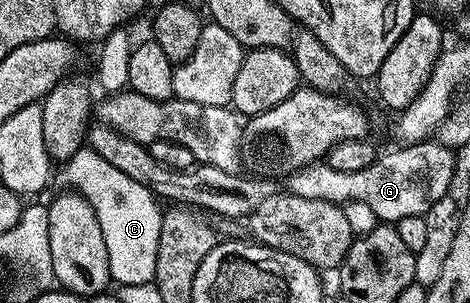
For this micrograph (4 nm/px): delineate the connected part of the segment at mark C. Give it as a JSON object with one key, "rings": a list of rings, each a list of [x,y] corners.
{"rings":[[[89,146],[77,150],[73,158],[62,161],[57,180],[76,196],[83,196],[85,202],[97,214],[101,235],[105,238],[105,250],[109,250],[109,270],[116,285],[141,286],[152,283],[157,270],[157,238],[161,238],[163,212],[160,201],[151,189],[129,178],[113,162],[105,162]]]}

